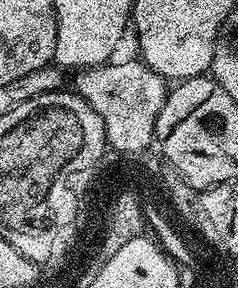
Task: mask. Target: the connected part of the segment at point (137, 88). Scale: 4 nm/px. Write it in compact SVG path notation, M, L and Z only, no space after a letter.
M133 59L134 61L122 61L119 65L115 63L107 63L105 65L95 65L86 67L77 74L78 77L74 81L73 88L78 96L82 97L92 107L92 111L96 111L96 115L100 115L100 119L104 123L104 131L106 132L106 143L109 148L117 147L117 149L136 149L145 145L146 140L155 142L154 128L156 127L156 119L160 115L160 107L164 107L166 95L168 92L167 78L161 77L156 71L152 71L142 62L141 59Z

